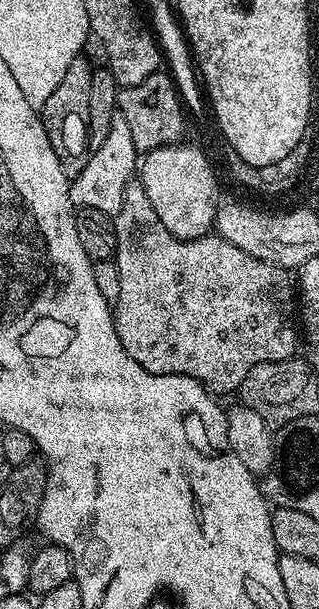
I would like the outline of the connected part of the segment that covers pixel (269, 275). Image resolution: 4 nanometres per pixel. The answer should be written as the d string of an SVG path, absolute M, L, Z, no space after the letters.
M131 180L128 188L124 188L124 204L120 204L118 213L113 215L112 221L114 223L114 231L116 232L116 240L118 241L118 252L116 261L118 264L118 271L120 272L120 300L113 303L112 309L114 311L114 323L116 324L116 332L120 336L120 344L124 344L124 348L128 352L128 356L132 356L132 360L136 360L136 364L140 364L140 368L144 368L150 374L179 374L180 376L188 376L195 378L197 382L202 383L207 390L213 392L215 395L223 396L222 394L233 395L244 384L244 376L248 376L248 372L252 372L252 368L256 368L256 364L268 364L276 360L288 360L295 357L298 346L298 334L300 338L300 330L296 325L296 286L292 281L292 274L287 267L277 266L271 262L264 260L256 260L254 254L244 252L240 248L236 248L236 244L228 244L228 240L224 239L206 239L206 238L177 238L172 236L172 232L168 232L168 228L164 228L164 224L160 224L160 216L156 216L156 211L152 208L152 203L148 200L148 192L144 192L141 181Z

